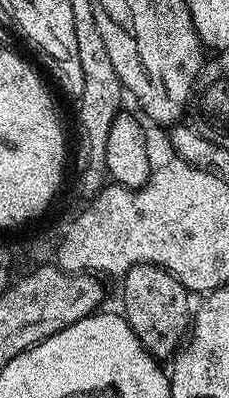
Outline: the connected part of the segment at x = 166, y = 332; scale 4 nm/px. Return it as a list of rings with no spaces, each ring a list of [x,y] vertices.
[[[140,263],[127,269],[120,283],[121,303],[125,306],[123,314],[135,337],[139,337],[141,344],[153,354],[154,359],[172,360],[181,350],[191,330],[191,292],[171,272],[150,263]]]

